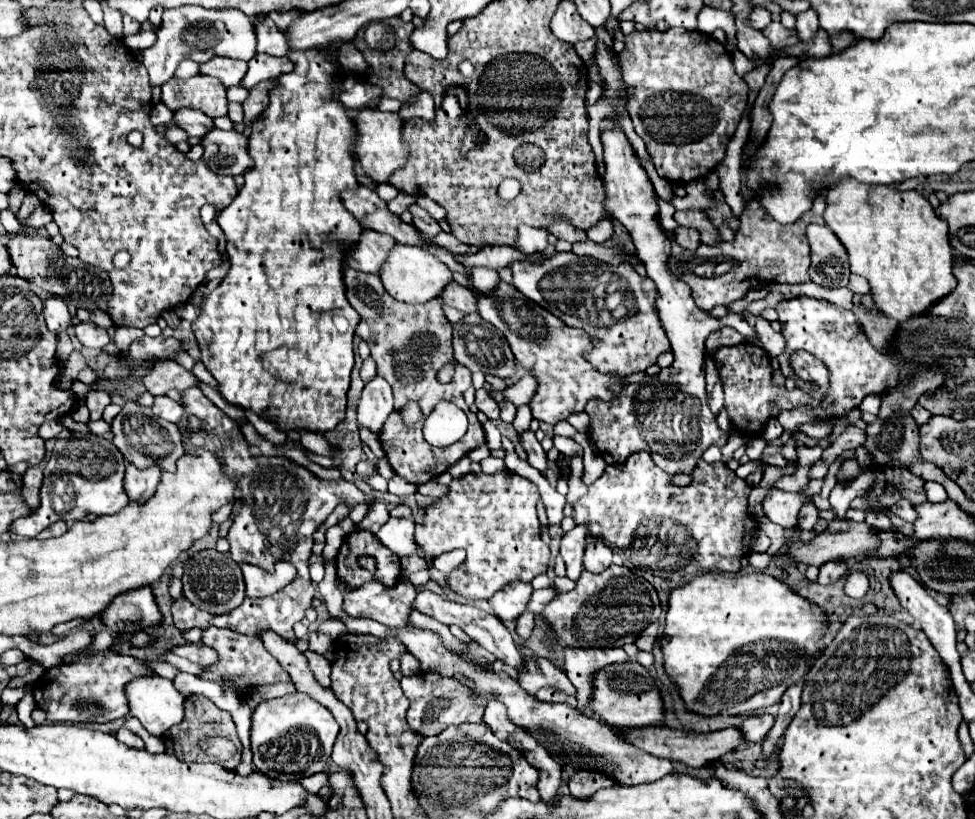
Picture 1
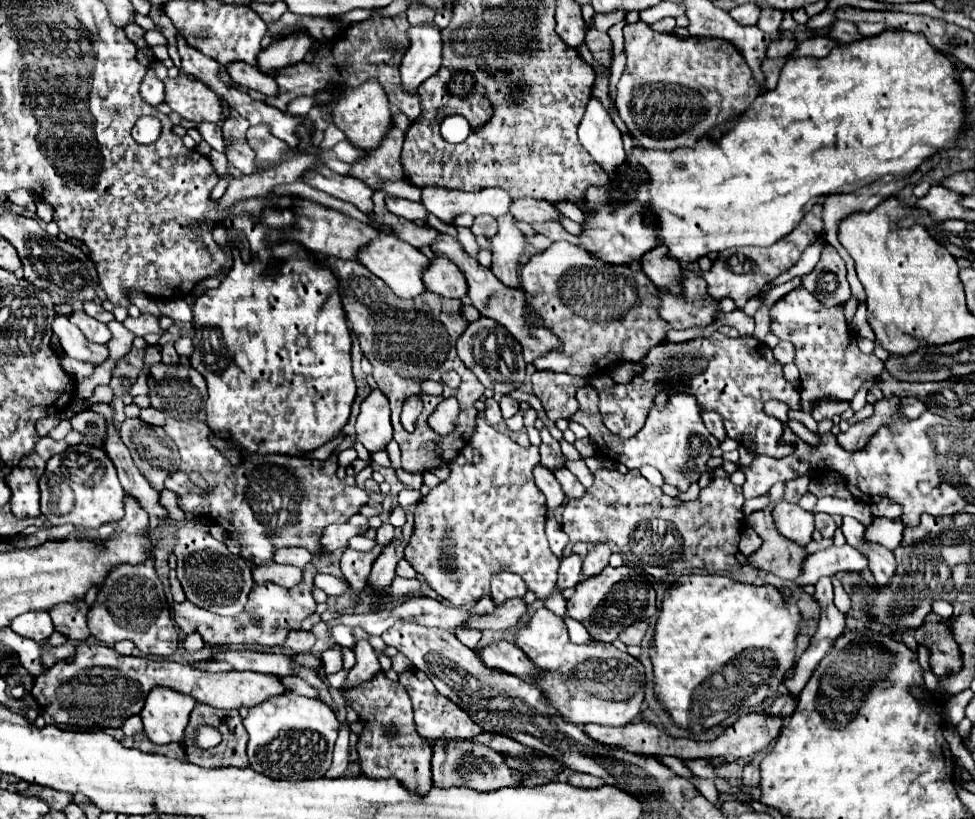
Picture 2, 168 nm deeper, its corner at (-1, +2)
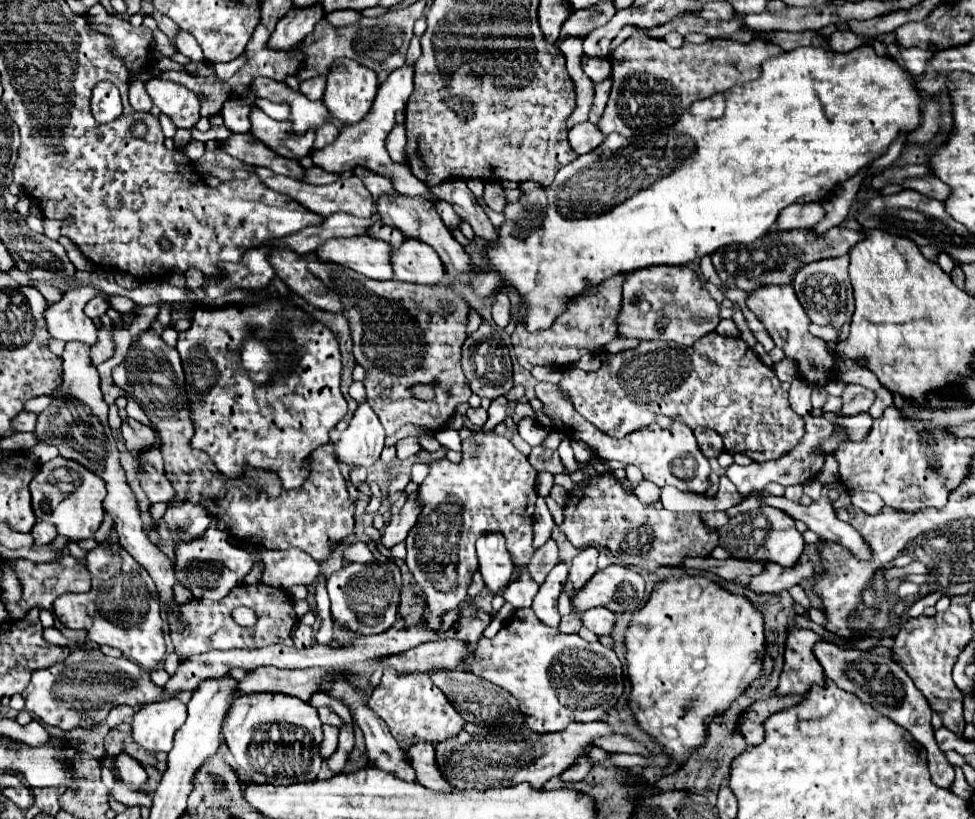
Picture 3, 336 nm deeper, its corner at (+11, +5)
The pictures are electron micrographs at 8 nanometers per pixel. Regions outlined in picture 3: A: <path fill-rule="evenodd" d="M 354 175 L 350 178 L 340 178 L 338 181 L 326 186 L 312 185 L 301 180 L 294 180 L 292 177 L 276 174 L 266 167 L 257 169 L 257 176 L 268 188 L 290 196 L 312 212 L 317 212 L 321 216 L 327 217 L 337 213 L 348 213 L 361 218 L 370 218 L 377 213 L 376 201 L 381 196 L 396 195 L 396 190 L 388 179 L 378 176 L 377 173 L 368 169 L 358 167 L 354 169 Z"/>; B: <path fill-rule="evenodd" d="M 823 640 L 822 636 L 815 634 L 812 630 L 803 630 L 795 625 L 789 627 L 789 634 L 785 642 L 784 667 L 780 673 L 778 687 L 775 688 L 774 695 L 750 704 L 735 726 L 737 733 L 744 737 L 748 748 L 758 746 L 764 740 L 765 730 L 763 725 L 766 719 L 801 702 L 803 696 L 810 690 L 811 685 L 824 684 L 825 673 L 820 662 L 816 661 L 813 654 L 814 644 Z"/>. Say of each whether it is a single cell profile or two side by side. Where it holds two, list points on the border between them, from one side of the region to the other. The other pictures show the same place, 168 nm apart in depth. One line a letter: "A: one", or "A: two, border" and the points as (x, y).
A: two, border (354, 175), (356, 174), (361, 179), (363, 186), (375, 202)
B: two, border (774, 695), (800, 695), (802, 697)

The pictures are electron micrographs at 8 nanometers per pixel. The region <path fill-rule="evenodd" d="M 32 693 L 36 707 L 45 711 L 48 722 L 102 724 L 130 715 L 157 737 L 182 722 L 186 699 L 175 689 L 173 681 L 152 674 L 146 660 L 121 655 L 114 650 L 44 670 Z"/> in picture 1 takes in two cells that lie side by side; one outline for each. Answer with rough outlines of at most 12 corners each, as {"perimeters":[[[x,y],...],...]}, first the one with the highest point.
{"perimeters":[[[107,650],[44,670],[32,693],[48,722],[128,715],[124,685],[152,671]],[[156,674],[128,681],[128,715],[162,737],[186,697]]]}

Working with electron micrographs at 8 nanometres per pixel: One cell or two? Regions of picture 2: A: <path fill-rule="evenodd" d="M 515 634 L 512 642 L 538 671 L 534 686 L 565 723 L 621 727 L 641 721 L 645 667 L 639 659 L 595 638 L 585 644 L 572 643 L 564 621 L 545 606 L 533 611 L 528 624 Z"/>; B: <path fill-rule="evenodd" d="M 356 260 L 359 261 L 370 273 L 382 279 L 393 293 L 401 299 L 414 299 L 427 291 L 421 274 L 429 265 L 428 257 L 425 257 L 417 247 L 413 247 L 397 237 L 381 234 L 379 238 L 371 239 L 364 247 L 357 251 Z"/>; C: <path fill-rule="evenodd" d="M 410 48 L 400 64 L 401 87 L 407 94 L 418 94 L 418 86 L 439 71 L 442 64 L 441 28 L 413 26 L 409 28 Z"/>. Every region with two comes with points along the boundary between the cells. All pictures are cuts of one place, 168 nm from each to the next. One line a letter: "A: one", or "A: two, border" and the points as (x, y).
A: one
B: one
C: one

